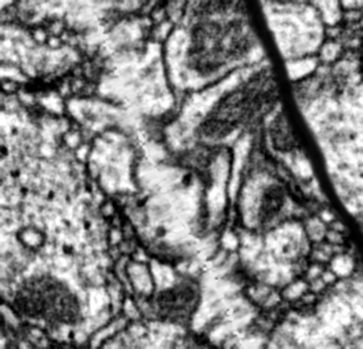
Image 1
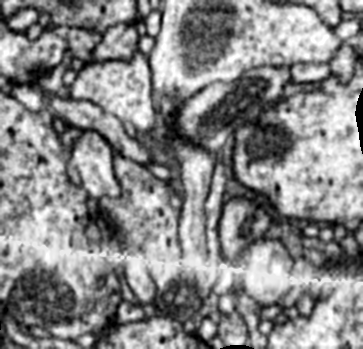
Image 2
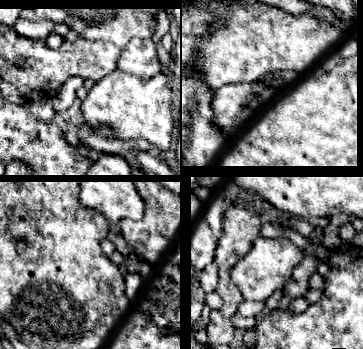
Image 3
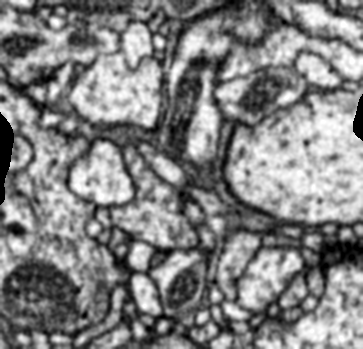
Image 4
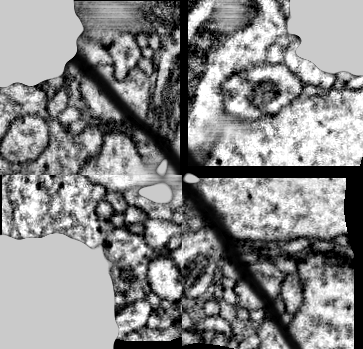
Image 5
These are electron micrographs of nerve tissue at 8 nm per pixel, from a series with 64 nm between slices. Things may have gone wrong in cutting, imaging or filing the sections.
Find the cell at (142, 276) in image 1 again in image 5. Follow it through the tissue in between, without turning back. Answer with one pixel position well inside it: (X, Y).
(167, 282)

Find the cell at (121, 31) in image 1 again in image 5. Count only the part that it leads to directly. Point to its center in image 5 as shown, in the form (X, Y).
(128, 54)

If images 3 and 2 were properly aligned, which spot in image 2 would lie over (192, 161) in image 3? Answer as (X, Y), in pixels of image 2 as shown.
(173, 157)

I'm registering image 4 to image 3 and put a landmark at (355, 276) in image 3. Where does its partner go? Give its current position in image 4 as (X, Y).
(353, 279)

